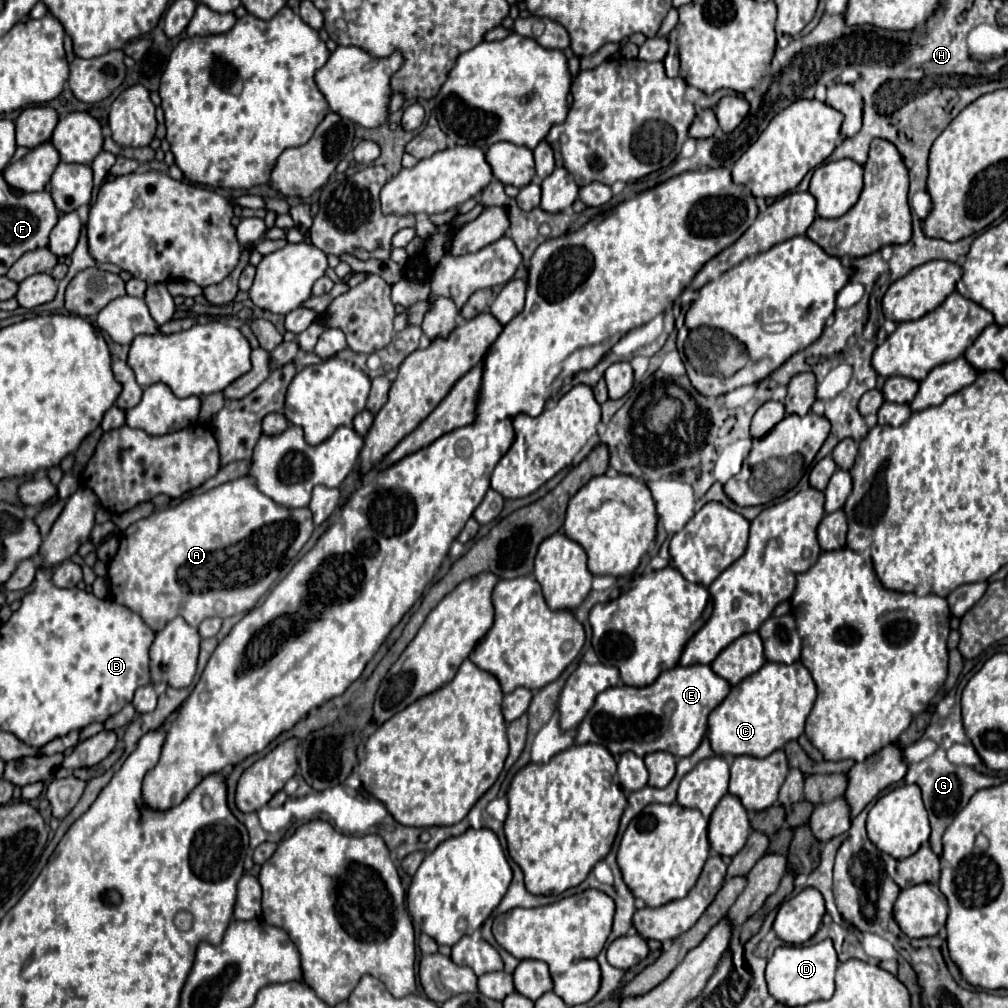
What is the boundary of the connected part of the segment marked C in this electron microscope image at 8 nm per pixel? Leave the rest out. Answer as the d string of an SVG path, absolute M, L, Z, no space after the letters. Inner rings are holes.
M766 662L756 674L744 678L740 684L732 686L726 700L716 706L708 718L708 738L712 744L712 750L718 756L756 756L764 758L772 754L774 750L784 748L786 742L796 740L804 732L804 724L808 714L812 712L812 706L816 702L816 682L808 668L802 662L794 664L778 664L778 662Z

